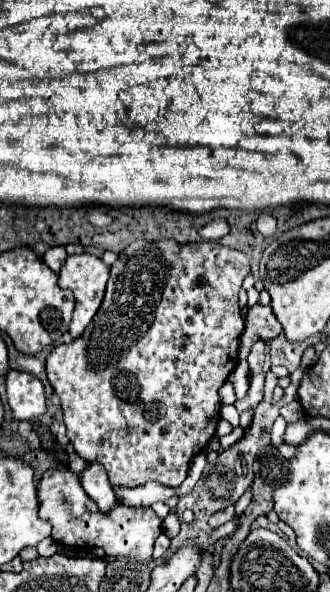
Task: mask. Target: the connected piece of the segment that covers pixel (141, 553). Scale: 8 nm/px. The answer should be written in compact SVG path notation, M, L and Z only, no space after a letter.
M49 469L39 487L39 517L53 525L51 537L61 545L71 547L101 547L109 557L129 557L137 561L151 561L153 543L161 535L161 519L153 509L117 505L109 515L101 513L97 505L87 497L81 481L71 471Z

